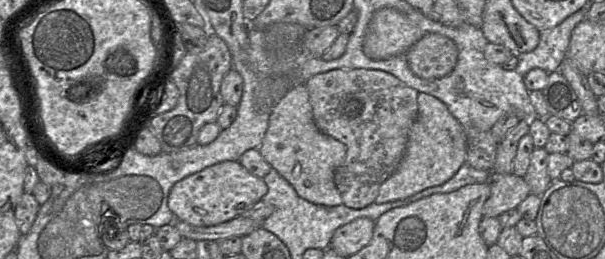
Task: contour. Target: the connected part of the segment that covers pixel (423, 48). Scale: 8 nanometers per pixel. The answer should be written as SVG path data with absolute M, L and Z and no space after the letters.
M438 33L425 34L405 54L412 72L422 79L439 79L450 74L458 60L453 40Z

